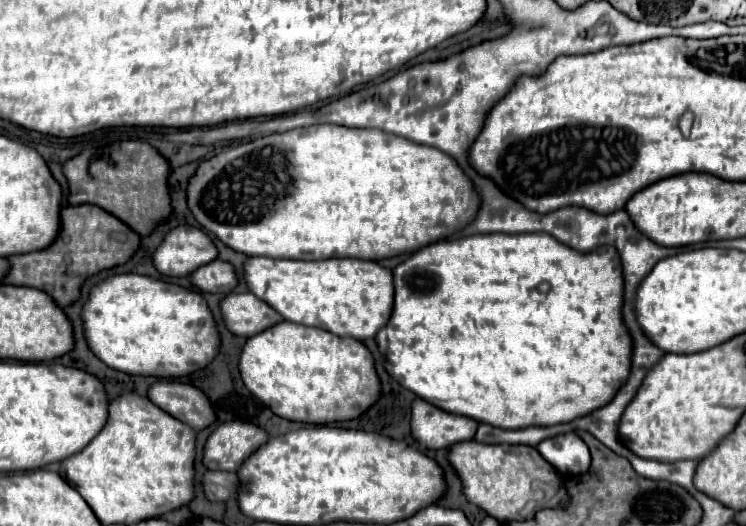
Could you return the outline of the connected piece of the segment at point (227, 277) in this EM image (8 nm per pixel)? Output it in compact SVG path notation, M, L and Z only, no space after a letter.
M216 259L216 261L200 267L198 271L194 271L190 275L190 279L204 293L228 295L238 287L238 277L236 277L234 267L226 261L220 261L220 259Z

